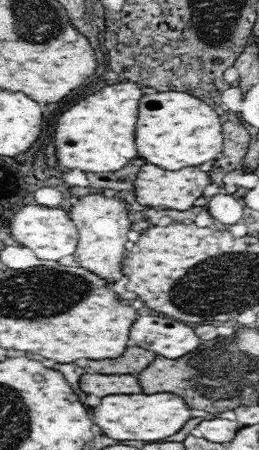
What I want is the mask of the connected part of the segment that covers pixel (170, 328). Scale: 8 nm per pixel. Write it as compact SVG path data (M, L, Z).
M138 316L130 328L130 340L166 358L180 358L200 346L190 324L160 316Z

